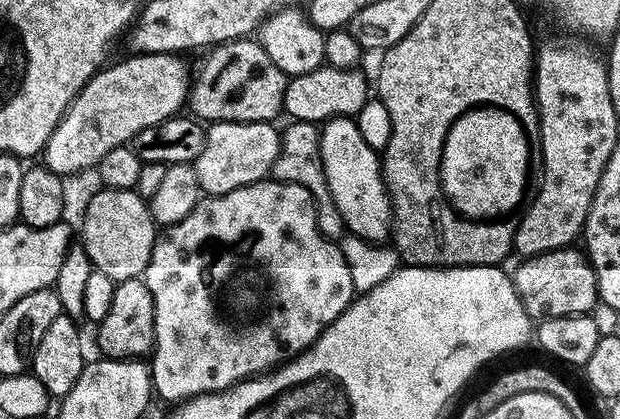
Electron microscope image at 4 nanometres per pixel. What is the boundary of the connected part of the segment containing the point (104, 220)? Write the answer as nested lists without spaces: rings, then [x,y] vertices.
[[[131,189],[101,190],[87,206],[86,218],[79,228],[79,241],[84,245],[94,269],[111,275],[113,281],[141,277],[153,254],[153,245],[159,236],[146,198]]]

